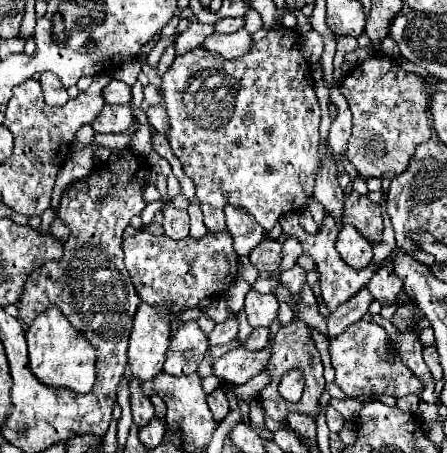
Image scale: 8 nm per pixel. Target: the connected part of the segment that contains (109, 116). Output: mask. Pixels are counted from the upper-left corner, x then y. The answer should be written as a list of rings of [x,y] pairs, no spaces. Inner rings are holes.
[[[104,105],[102,113],[92,123],[94,131],[98,133],[124,133],[134,127],[136,117],[130,105]]]

